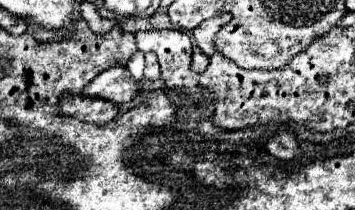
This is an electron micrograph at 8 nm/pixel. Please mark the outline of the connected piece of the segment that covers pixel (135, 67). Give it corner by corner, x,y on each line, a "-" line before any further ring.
135,51
133,59
129,59
127,69
131,71
131,75
135,79
143,79
143,69
145,69
145,53
143,51

